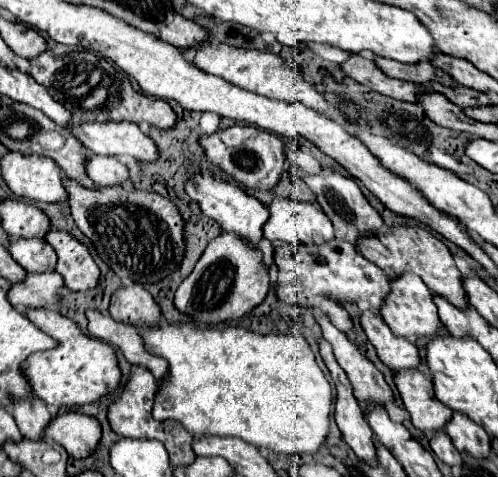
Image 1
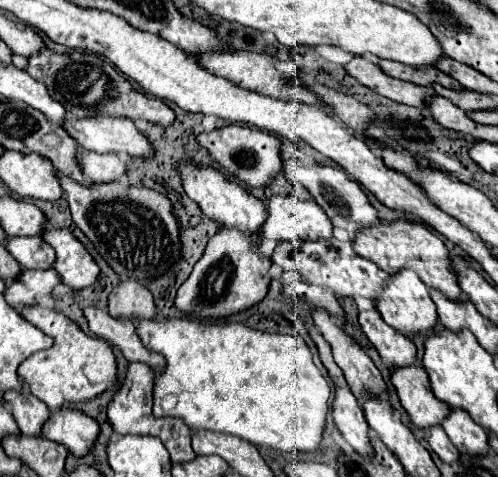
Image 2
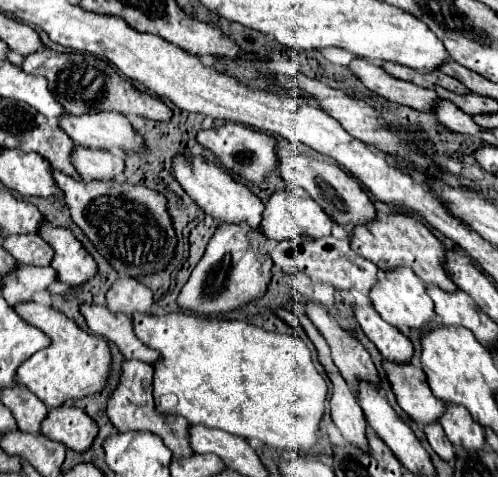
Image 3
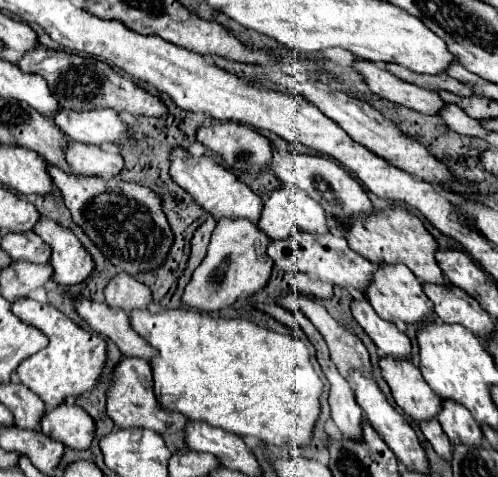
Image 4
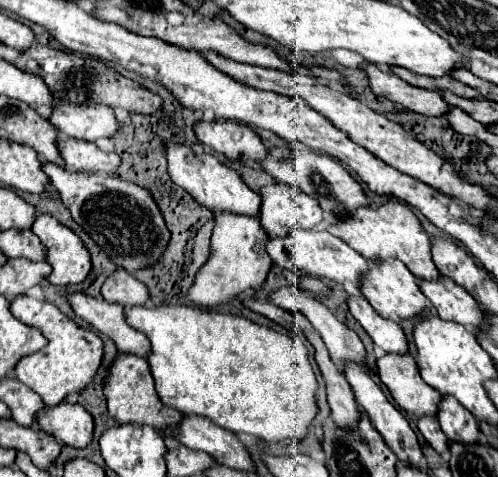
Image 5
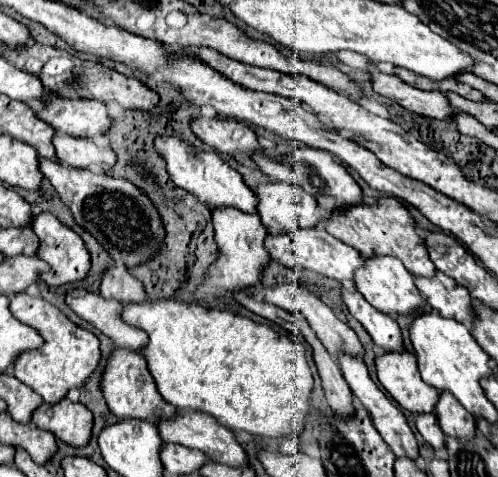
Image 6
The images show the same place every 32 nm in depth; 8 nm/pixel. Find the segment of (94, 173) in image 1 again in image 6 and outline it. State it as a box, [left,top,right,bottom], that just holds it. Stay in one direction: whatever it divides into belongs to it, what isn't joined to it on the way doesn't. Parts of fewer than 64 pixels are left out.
[52,132,116,172]

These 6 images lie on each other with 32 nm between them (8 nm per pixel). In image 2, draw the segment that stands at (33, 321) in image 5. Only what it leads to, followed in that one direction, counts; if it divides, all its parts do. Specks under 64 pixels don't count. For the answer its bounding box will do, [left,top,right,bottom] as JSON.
[18,304,116,408]

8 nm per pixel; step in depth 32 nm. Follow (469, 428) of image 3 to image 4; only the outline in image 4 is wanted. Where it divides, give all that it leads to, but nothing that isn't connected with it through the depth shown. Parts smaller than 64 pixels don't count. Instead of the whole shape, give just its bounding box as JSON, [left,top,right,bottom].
[438,400,482,446]

